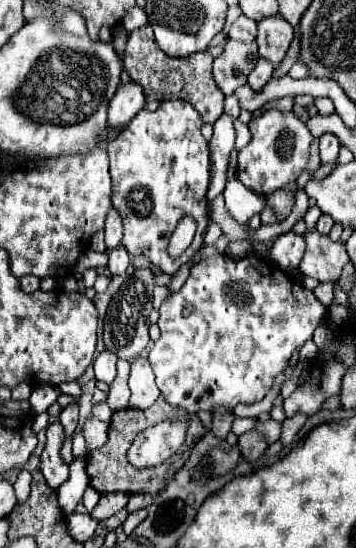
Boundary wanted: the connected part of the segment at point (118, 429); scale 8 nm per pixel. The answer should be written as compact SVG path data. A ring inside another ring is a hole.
M160 395L158 401L154 403L154 407L150 409L132 409L132 407L126 407L126 409L120 409L112 415L112 421L110 421L110 431L108 431L108 441L100 447L100 449L94 449L88 459L86 459L86 473L88 473L88 479L90 479L90 485L98 491L98 493L114 493L114 491L124 491L124 493L150 493L150 495L156 495L164 485L166 485L166 479L168 475L172 477L174 475L174 465L172 463L164 463L160 467L150 467L150 469L136 469L128 463L126 459L126 451L130 447L130 443L134 441L136 433L150 427L150 425L156 425L160 421L164 421L166 417L170 415L176 415L176 409L170 407L170 403ZM158 471L166 471L166 477L158 477Z

